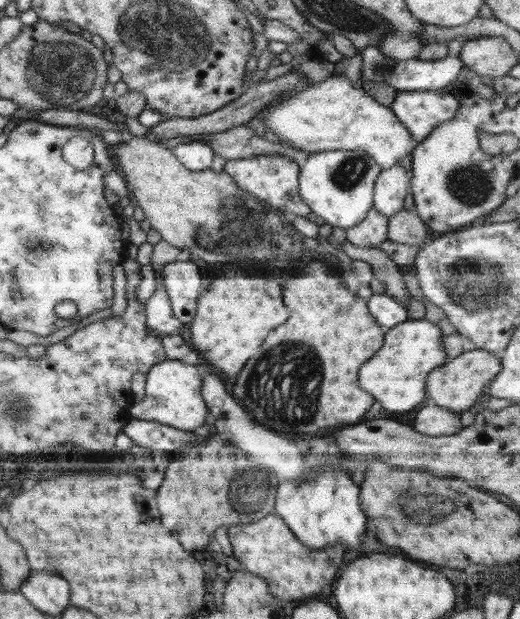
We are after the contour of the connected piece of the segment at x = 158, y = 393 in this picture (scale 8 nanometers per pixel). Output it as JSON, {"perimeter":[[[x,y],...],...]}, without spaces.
{"perimeter":[[[167,359],[153,365],[146,380],[145,397],[131,409],[131,415],[137,420],[158,421],[188,432],[205,424],[209,408],[201,396],[204,380],[199,366],[183,363],[182,360]]]}

